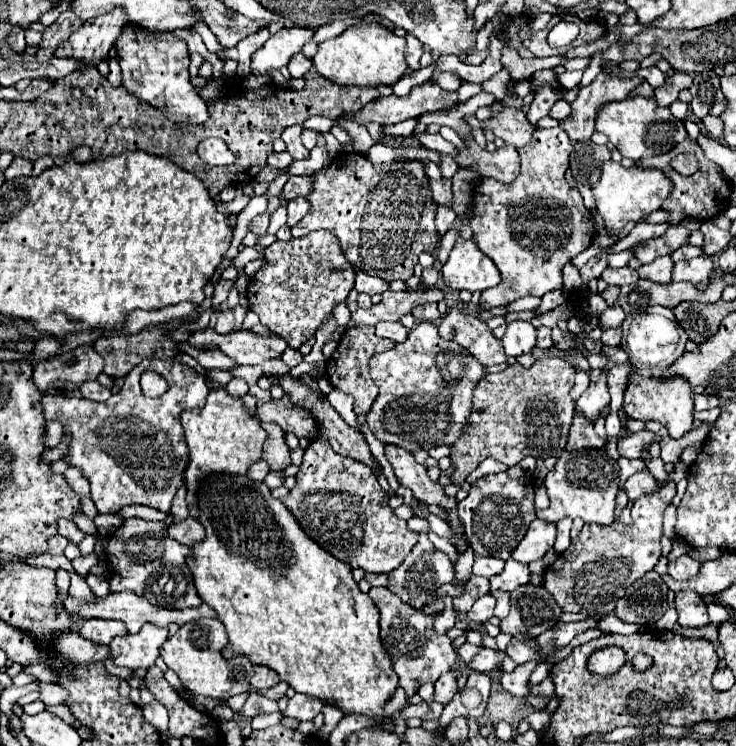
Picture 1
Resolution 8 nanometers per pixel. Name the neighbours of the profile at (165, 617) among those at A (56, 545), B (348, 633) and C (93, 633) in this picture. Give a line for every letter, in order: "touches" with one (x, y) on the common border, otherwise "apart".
A: apart
B: touches (210, 607)
C: touches (111, 619)

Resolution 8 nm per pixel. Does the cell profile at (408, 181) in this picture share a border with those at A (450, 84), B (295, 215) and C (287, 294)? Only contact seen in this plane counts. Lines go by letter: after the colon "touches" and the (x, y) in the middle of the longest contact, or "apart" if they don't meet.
A: apart
B: touches (306, 214)
C: touches (336, 237)

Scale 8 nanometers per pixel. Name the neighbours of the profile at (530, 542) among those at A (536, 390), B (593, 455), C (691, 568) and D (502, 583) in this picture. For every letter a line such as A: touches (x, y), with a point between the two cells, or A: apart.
A: apart
B: touches (546, 520)
C: apart
D: touches (518, 561)

